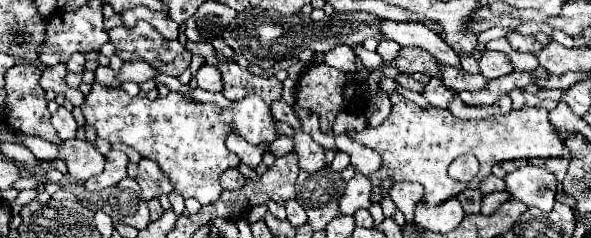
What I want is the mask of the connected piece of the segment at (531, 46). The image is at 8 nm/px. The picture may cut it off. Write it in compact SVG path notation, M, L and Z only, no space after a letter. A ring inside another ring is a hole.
M509 34L509 36L507 36L507 40L511 42L513 50L517 50L517 52L529 52L529 54L537 56L537 54L539 54L539 50L543 50L543 44L539 44L539 42L537 42L535 38L531 38L531 36Z

